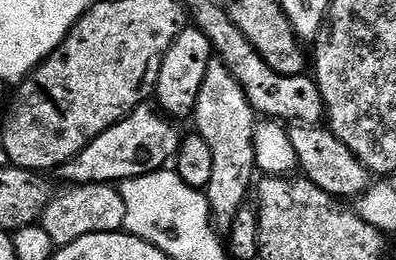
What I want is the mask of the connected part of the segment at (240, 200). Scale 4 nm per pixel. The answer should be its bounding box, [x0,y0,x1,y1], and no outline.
[192,61,256,233]

